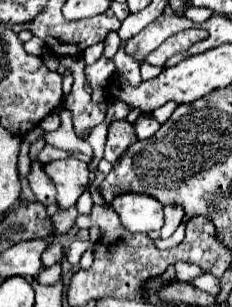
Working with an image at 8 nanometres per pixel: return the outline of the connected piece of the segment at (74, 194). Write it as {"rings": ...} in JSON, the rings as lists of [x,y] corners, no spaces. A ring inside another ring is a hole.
{"rings":[[[68,157],[62,161],[50,161],[44,165],[46,175],[56,185],[56,205],[60,209],[68,209],[76,205],[78,197],[84,193],[88,185],[88,167],[84,161],[76,157]]]}

